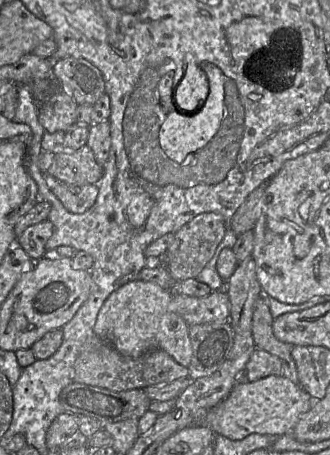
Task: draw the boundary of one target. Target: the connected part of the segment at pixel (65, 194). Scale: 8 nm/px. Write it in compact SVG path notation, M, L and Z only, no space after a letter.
M51 180L50 190L71 213L82 214L91 208L98 196L98 185L72 186Z

